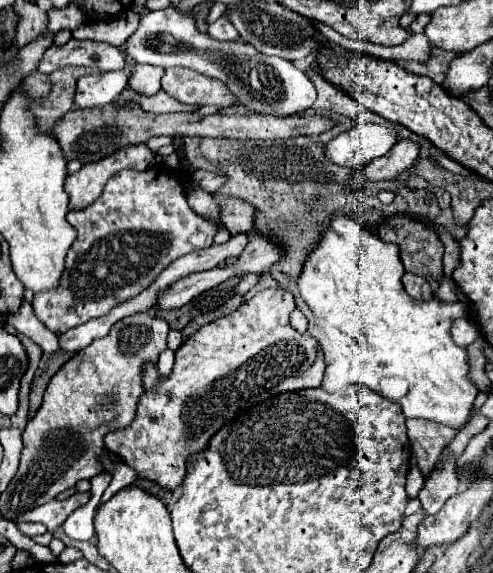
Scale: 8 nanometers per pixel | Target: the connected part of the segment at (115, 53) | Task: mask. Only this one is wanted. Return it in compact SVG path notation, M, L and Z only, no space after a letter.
M72 39L62 47L52 45L44 53L38 71L52 73L66 65L86 65L98 71L122 71L126 69L126 55L120 47L114 47L110 43Z

